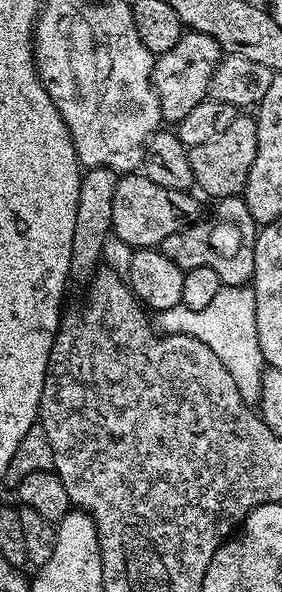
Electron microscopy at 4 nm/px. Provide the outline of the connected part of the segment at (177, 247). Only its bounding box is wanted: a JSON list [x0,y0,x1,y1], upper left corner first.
[159,201,259,286]

